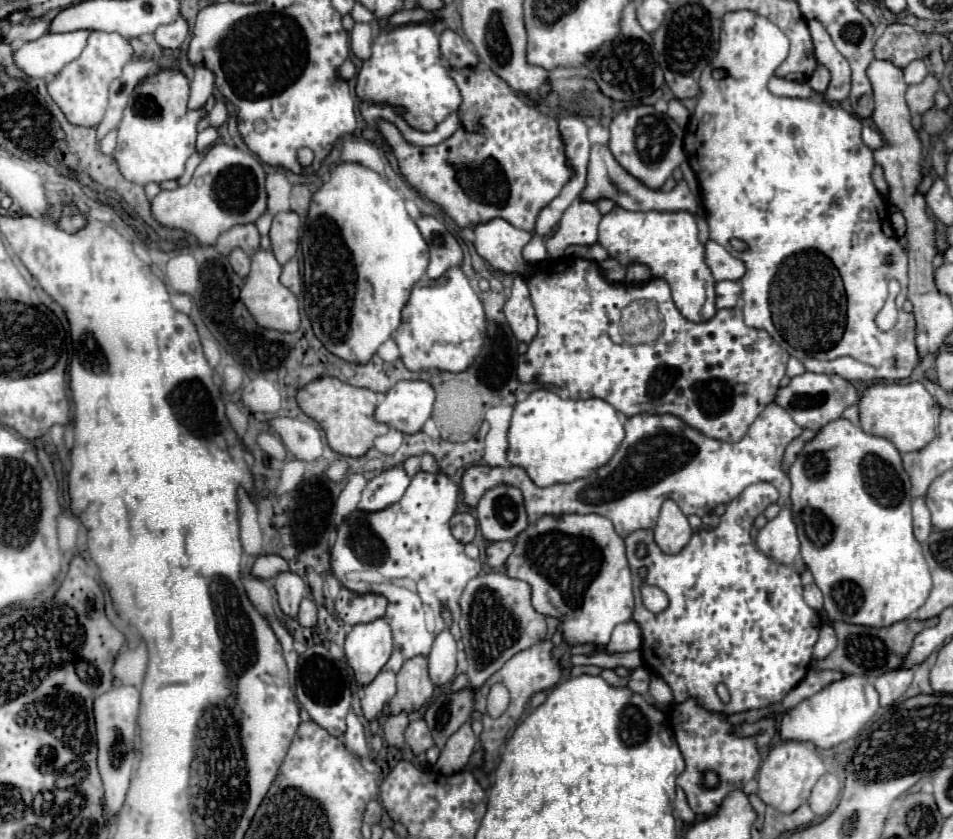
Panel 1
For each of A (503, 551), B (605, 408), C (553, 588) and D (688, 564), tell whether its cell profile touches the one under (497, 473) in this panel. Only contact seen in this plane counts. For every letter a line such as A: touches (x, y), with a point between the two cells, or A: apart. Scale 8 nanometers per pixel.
A: apart
B: touches (576, 478)
C: touches (582, 513)
D: touches (754, 484)

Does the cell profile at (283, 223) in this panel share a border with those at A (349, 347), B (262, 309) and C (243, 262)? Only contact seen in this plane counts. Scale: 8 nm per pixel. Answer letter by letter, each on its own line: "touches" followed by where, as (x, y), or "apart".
A: touches (299, 238)
B: touches (275, 257)
C: apart

